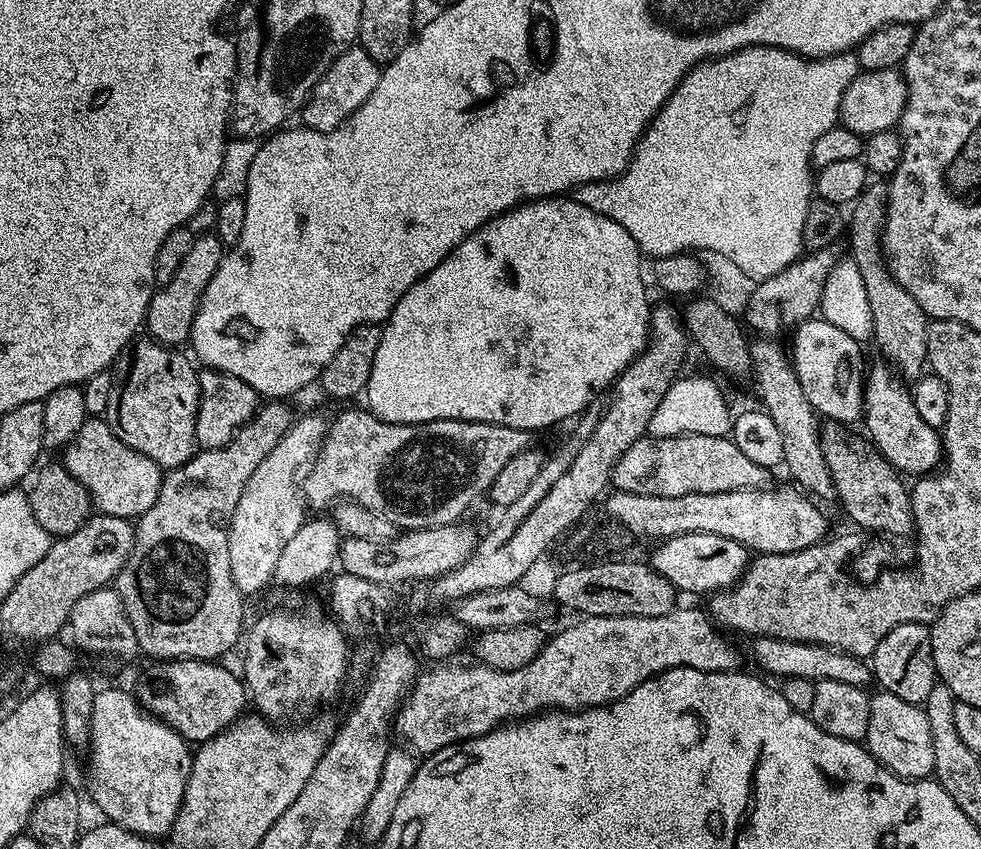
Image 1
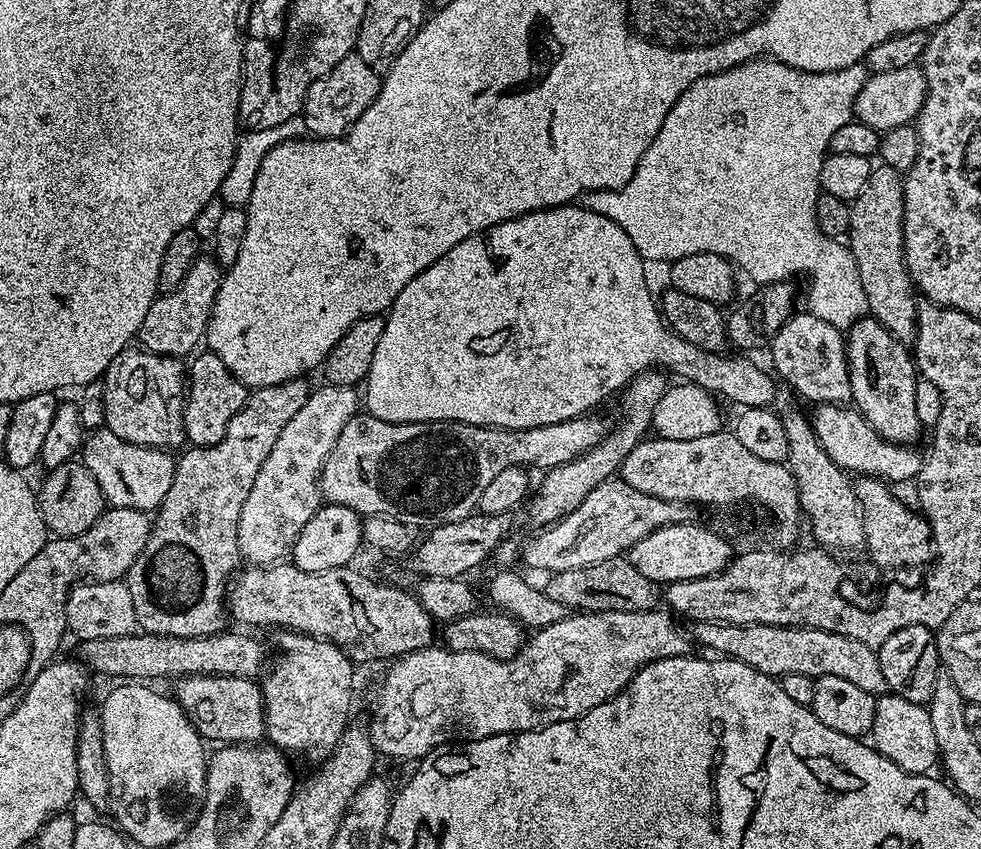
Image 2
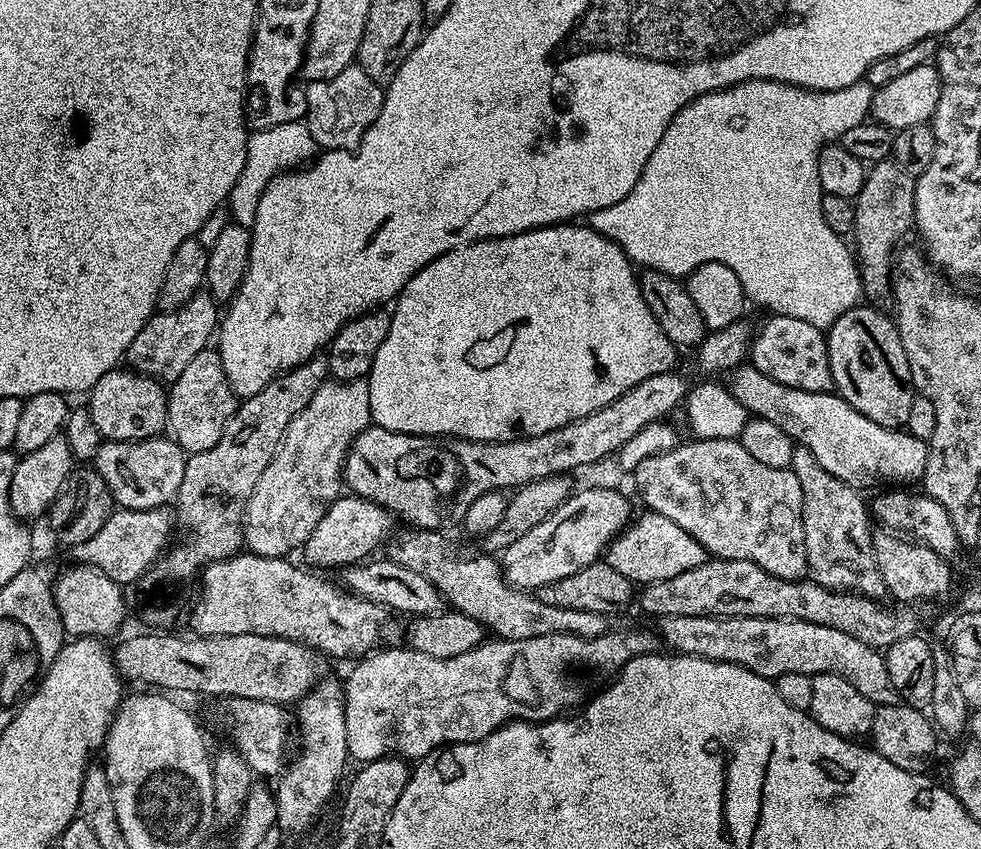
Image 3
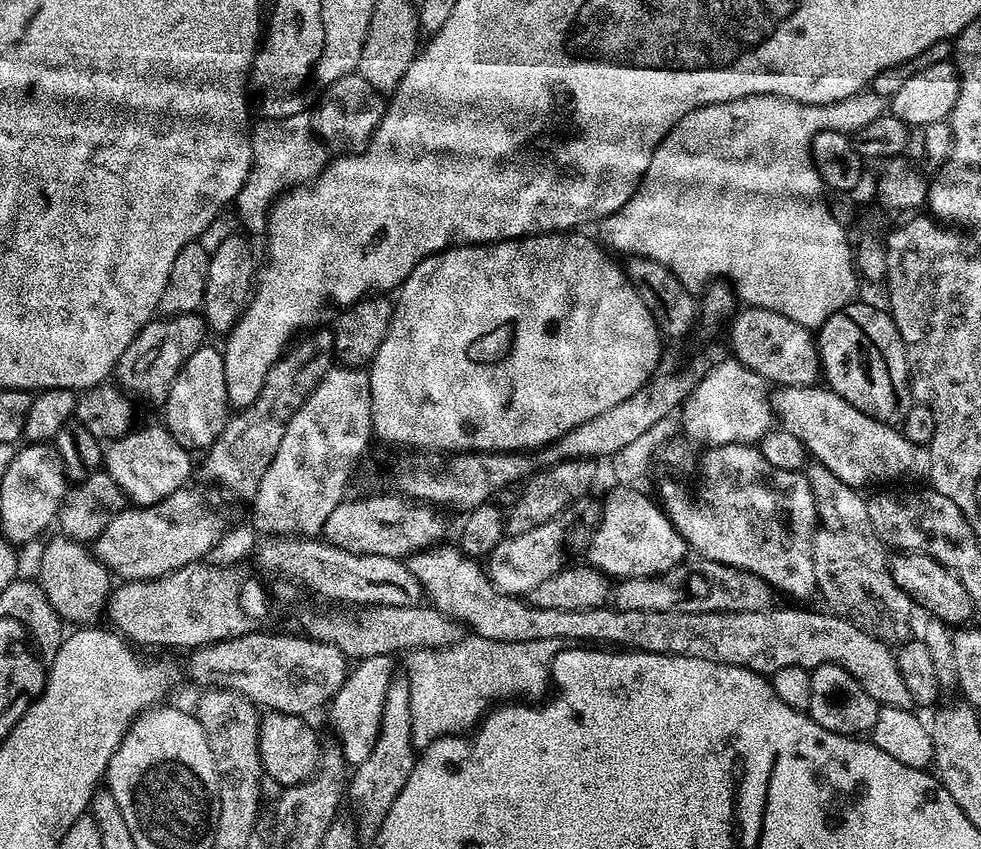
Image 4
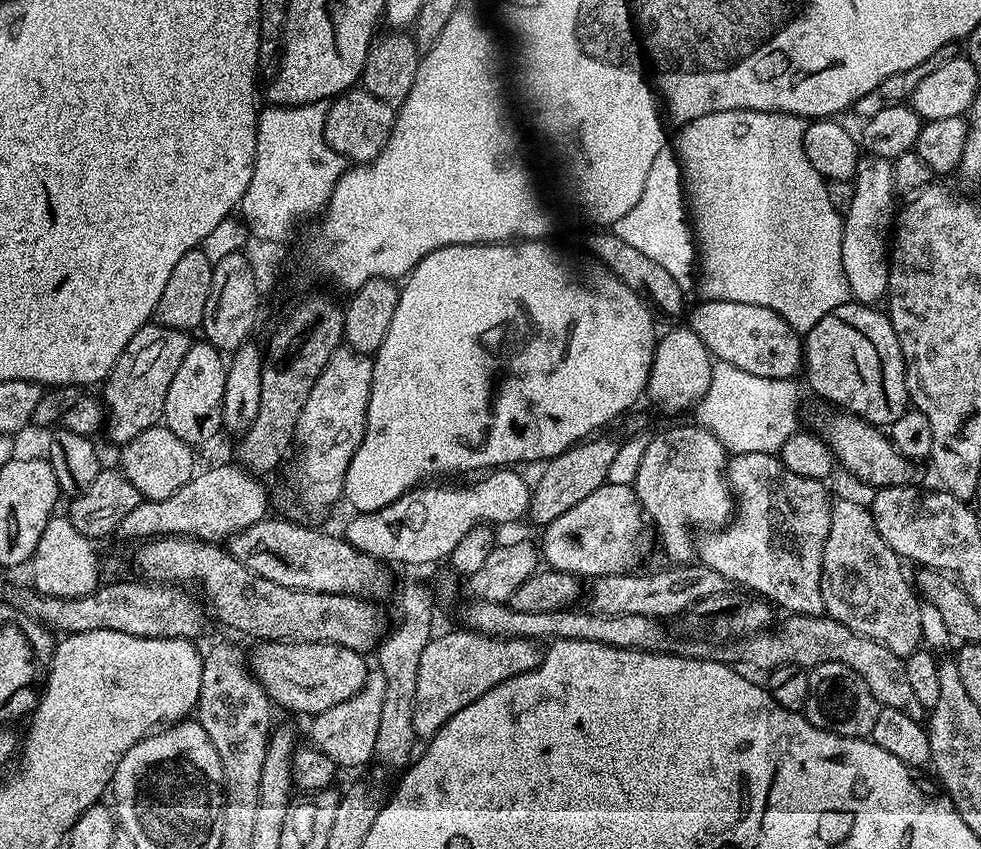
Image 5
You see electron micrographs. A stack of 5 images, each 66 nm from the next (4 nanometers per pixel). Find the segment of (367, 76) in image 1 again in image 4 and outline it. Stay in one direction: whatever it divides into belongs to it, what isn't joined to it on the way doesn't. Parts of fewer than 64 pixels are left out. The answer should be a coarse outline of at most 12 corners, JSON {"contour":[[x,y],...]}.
{"contour":[[359,74],[319,93],[310,128],[333,153],[364,151],[385,97]]}

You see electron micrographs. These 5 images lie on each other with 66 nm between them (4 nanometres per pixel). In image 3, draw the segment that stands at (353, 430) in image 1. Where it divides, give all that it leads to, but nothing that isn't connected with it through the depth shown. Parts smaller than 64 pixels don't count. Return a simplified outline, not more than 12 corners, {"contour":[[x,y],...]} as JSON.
{"contour":[[679,371],[524,440],[368,427],[359,495],[416,530],[575,473],[683,405]]}

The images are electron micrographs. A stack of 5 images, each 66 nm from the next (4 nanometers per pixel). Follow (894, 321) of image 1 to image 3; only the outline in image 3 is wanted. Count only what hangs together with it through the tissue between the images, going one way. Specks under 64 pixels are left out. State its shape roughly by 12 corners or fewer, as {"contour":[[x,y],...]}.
{"contour":[[895,159],[864,173],[850,231],[860,286],[891,297],[914,221],[914,177]]}

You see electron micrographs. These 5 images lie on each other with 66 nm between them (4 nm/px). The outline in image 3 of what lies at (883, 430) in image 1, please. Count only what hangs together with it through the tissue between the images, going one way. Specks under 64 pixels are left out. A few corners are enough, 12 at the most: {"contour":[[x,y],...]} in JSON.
{"contour":[[846,310],[826,329],[832,383],[900,430],[914,395],[895,319]]}

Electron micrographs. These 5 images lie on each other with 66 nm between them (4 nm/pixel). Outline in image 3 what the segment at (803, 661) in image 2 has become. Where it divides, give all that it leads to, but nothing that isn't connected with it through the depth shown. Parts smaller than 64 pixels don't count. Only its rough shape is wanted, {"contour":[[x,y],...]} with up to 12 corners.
{"contour":[[661,616],[673,653],[775,681],[833,672],[901,703],[866,642],[818,622]]}

